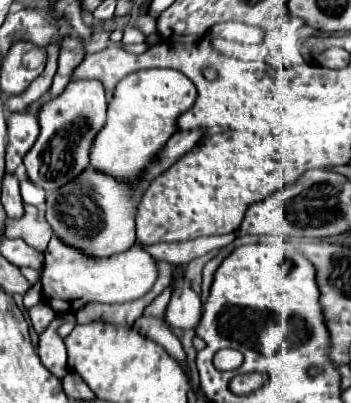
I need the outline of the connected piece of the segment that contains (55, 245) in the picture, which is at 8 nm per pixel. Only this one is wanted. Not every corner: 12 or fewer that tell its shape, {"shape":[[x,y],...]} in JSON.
{"shape":[[52,236],[42,290],[54,312],[130,302],[156,260],[140,246],[104,260]]}

